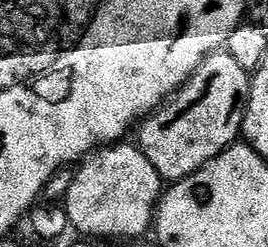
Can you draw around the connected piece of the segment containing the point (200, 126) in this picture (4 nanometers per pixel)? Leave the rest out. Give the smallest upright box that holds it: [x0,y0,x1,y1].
[139,52,250,183]

